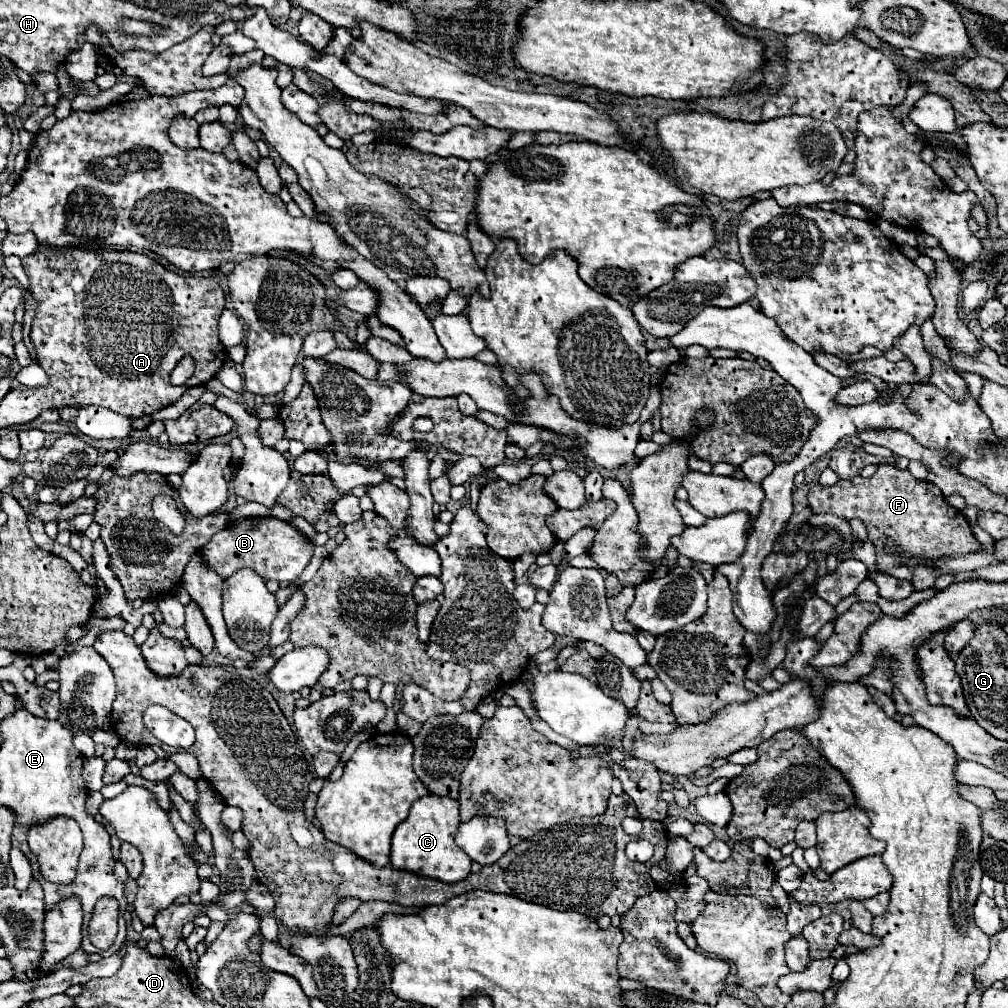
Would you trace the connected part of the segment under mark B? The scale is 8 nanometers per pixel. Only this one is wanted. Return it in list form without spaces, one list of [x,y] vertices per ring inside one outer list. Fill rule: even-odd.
[[[249,517],[243,521],[235,521],[213,535],[209,545],[203,547],[203,557],[223,579],[231,577],[241,567],[249,567],[263,579],[277,579],[279,583],[295,581],[309,565],[311,555],[313,543],[287,521],[275,517]]]

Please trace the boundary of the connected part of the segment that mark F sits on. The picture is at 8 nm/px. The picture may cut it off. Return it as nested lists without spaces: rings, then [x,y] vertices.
[[[881,463],[873,477],[857,476],[840,480],[831,487],[815,485],[809,491],[809,505],[813,513],[833,513],[847,521],[853,517],[861,519],[875,549],[881,547],[881,535],[889,535],[889,539],[893,539],[901,551],[909,551],[909,555],[921,555],[921,563],[917,563],[917,567],[909,567],[909,563],[897,563],[893,555],[877,551],[879,571],[891,573],[897,567],[907,567],[913,573],[911,581],[915,591],[925,591],[935,585],[933,571],[925,567],[925,559],[941,559],[941,555],[963,555],[981,549],[965,515],[945,501],[939,487],[933,487],[933,483],[921,483],[907,469],[901,471],[889,463]]]

